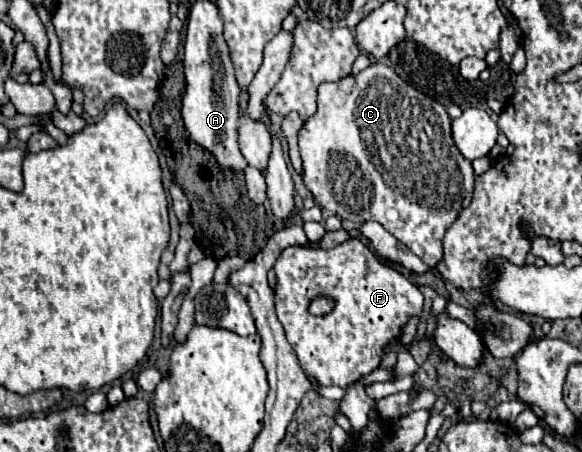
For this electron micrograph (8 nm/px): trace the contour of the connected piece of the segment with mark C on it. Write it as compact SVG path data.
M374 62L372 66L368 66L366 70L358 72L356 76L350 74L350 76L344 76L342 80L320 84L318 86L318 96L316 96L316 106L318 106L316 114L310 116L302 124L302 128L298 130L298 148L300 148L300 156L302 156L302 170L304 170L302 180L304 180L304 186L312 192L314 200L322 208L326 208L328 212L332 212L332 214L336 214L340 218L358 222L358 224L364 224L368 220L380 222L392 236L396 236L402 244L406 244L410 248L410 252L414 252L430 268L435 268L443 258L443 234L448 230L448 226L454 222L454 218L458 216L458 212L464 206L470 204L470 200L472 200L472 188L474 188L474 170L472 170L470 162L454 146L454 140L452 140L452 134L450 134L450 122L452 120L446 114L446 108L440 102L424 96L422 92L418 92L416 88L412 88L410 84L406 84L384 62Z

